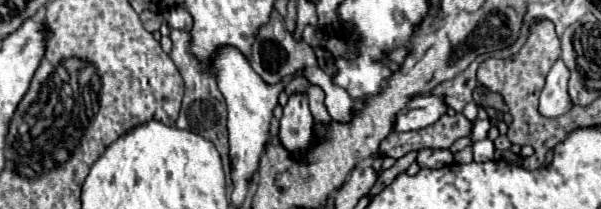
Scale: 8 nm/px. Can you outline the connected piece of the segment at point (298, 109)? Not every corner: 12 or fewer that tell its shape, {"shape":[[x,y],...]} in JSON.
{"shape":[[292,94],[280,118],[280,142],[292,156],[314,144],[306,94]]}

